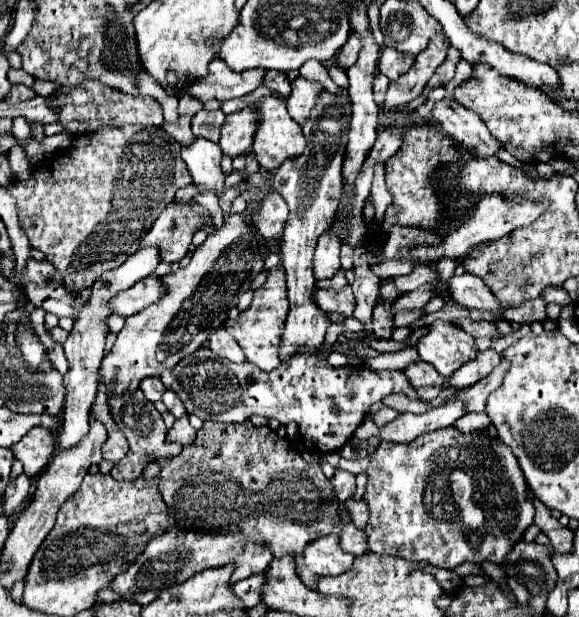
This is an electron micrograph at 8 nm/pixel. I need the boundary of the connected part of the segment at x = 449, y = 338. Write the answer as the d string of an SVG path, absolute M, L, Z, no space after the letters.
M436 320L428 326L428 332L418 340L416 350L420 358L432 364L444 378L478 354L474 338L444 320Z

